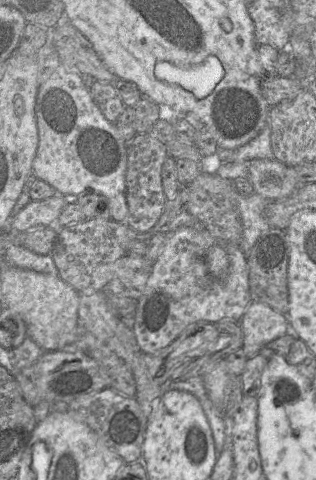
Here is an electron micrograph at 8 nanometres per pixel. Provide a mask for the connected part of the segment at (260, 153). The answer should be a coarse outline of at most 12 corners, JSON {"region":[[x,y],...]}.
{"region":[[266,125],[235,150],[218,149],[222,162],[274,159]]}

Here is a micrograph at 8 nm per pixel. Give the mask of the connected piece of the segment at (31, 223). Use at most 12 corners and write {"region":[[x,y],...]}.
{"region":[[68,198],[31,200],[10,218],[14,231],[57,225]]}

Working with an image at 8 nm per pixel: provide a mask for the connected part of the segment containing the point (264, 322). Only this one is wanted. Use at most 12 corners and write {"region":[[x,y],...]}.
{"region":[[251,302],[243,314],[248,358],[288,333],[287,315]]}

